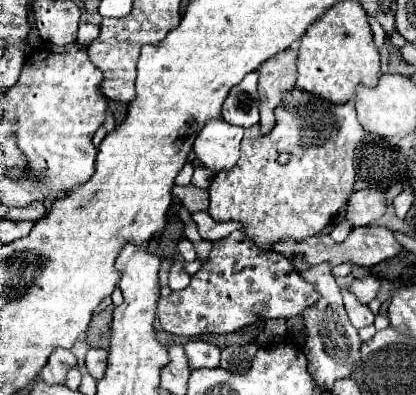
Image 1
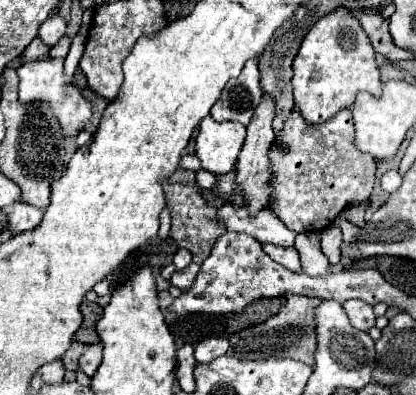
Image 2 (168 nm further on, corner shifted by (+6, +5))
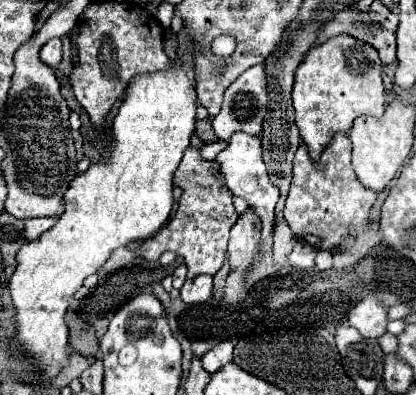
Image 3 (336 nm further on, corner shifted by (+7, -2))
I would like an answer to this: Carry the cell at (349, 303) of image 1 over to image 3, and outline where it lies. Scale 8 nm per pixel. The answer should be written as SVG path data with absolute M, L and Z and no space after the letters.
M361 299L349 313L347 321L351 327L355 327L363 337L377 339L387 329L387 307L381 307L377 299Z

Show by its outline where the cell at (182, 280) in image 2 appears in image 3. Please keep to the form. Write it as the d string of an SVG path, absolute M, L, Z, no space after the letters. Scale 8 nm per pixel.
M197 275L195 279L187 279L181 287L181 299L185 303L203 303L213 295L213 277Z

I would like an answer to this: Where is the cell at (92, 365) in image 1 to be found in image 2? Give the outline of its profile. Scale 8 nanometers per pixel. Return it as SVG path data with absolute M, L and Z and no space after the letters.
M92 344L92 346L88 346L88 350L80 356L80 370L82 370L88 378L92 378L94 372L98 370L100 362L102 362L102 344Z

